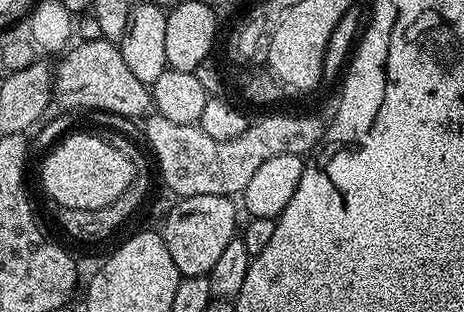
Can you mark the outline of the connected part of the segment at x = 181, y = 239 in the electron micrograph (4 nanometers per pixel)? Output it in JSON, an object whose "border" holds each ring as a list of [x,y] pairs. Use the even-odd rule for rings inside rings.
{"border":[[[186,195],[169,209],[162,234],[181,276],[207,275],[226,245],[237,238],[236,207],[232,203],[235,202],[226,195]]]}

